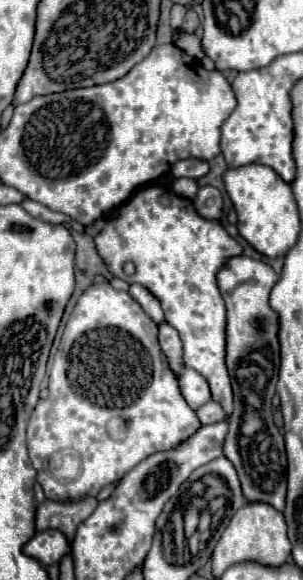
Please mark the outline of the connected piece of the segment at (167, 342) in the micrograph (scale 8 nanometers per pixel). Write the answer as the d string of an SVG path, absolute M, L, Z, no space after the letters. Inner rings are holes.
M169 323L159 325L159 345L161 345L161 351L165 353L165 357L169 361L169 369L173 371L175 377L179 377L181 369L183 369L181 339L179 339L179 333Z

